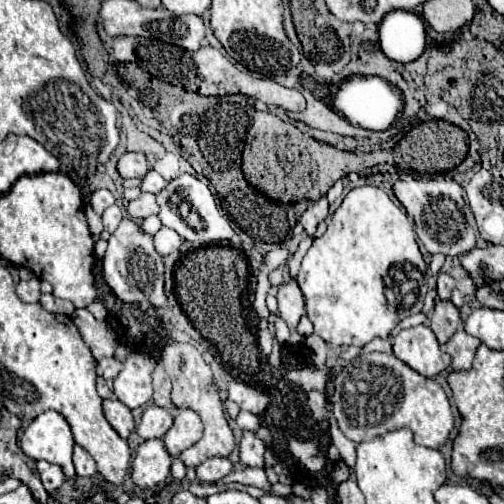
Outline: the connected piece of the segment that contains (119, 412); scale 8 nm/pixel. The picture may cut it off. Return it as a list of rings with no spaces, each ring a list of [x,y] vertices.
[[[104,399],[102,401],[102,409],[104,409],[106,421],[116,429],[116,433],[122,439],[126,439],[130,435],[130,431],[134,429],[132,411],[124,403],[120,403],[118,399]]]

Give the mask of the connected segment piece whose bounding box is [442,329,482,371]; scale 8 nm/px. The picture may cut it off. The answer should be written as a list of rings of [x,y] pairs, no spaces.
[[[458,329],[444,345],[442,351],[446,351],[452,357],[452,369],[470,369],[474,353],[482,341],[478,337],[468,335],[464,329]]]

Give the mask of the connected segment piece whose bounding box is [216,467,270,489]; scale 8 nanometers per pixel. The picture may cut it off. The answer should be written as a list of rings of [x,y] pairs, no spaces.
[[[246,467],[242,471],[232,471],[224,479],[216,481],[216,485],[228,485],[228,483],[244,483],[244,485],[254,485],[254,487],[262,487],[262,489],[270,487],[264,471],[256,469],[256,467]]]

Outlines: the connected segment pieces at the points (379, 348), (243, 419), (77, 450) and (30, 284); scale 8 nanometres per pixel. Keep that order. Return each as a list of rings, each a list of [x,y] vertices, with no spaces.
[[[379,337],[375,338],[369,344],[360,347],[361,353],[368,351],[376,352],[392,352],[392,341],[390,339],[381,339]]]
[[[240,411],[236,423],[238,423],[238,427],[240,427],[242,431],[256,431],[256,429],[260,427],[258,417],[252,415],[252,413],[248,413],[248,411]]]
[[[74,445],[74,467],[76,467],[76,475],[80,475],[80,477],[90,477],[96,473],[94,459],[80,445]]]
[[[32,277],[28,281],[20,281],[16,285],[16,295],[24,303],[38,303],[40,301],[40,279],[38,277]]]

